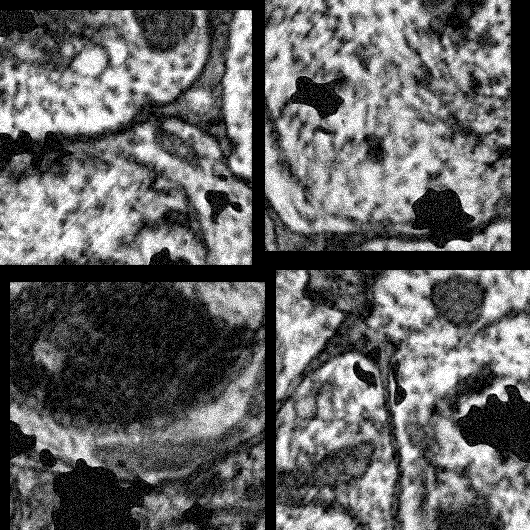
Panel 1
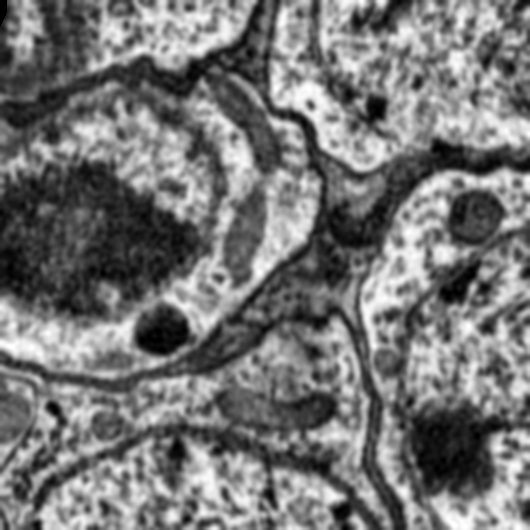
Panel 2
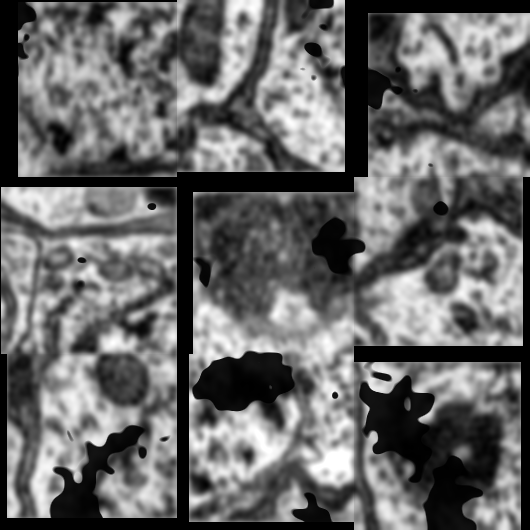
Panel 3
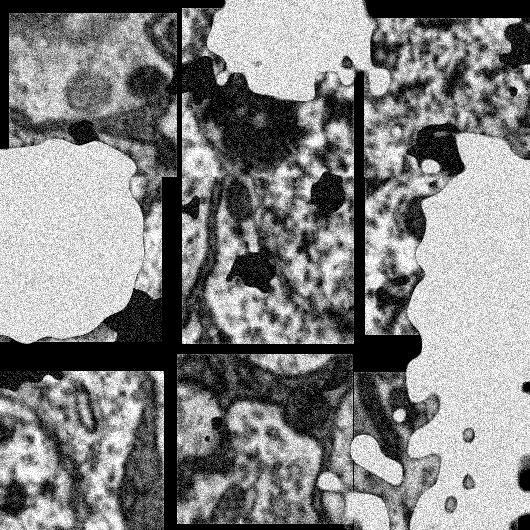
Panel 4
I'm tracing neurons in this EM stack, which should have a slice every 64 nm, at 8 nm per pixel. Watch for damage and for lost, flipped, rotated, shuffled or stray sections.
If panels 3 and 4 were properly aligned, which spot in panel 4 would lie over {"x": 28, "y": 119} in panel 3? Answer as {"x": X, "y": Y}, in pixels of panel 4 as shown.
{"x": 307, "y": 311}

